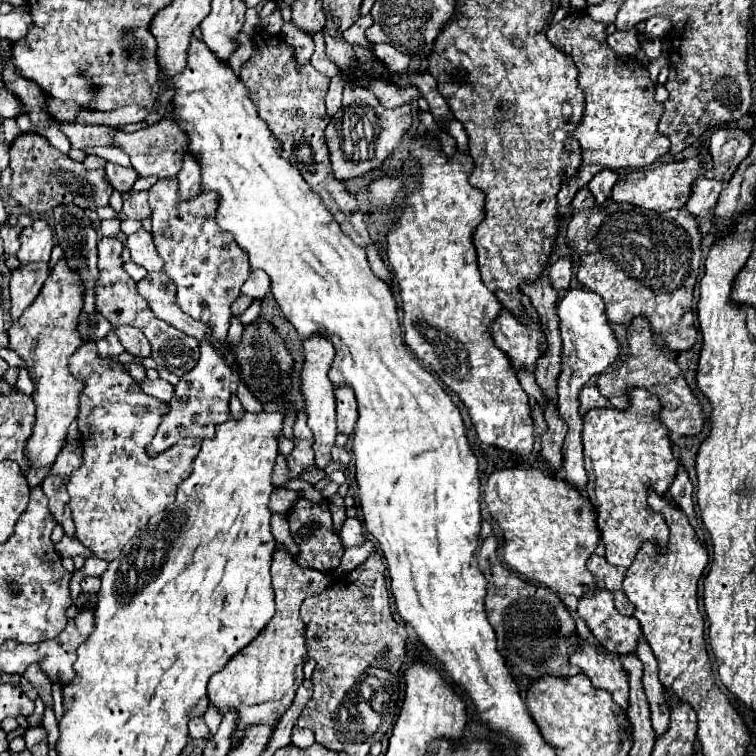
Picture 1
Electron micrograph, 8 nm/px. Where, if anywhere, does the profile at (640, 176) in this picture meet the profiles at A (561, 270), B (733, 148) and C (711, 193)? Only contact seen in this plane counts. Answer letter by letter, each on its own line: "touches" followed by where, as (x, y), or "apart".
A: apart
B: touches (712, 163)
C: touches (690, 188)

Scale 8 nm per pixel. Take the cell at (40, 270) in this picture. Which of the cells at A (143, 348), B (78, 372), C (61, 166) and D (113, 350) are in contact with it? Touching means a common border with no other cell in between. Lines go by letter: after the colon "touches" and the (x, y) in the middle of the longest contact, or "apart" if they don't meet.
A: apart
B: apart
C: apart
D: apart

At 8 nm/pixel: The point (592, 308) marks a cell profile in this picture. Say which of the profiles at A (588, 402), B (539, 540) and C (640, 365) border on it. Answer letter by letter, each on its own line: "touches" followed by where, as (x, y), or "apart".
A: touches (577, 398)
B: touches (570, 484)
C: touches (605, 370)

